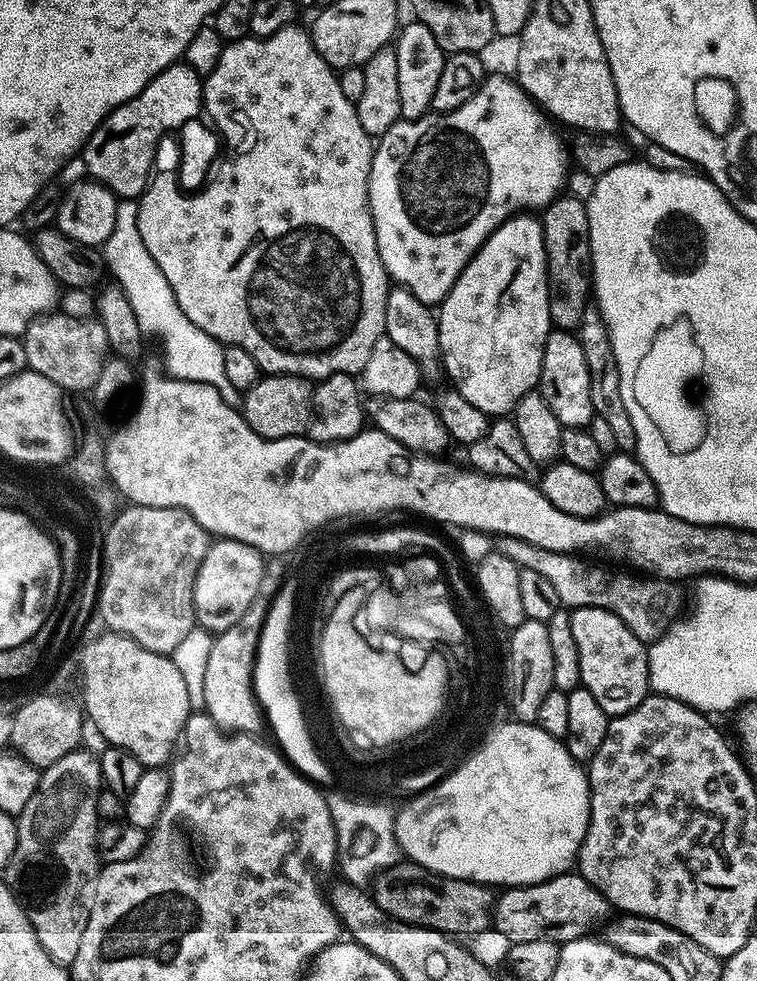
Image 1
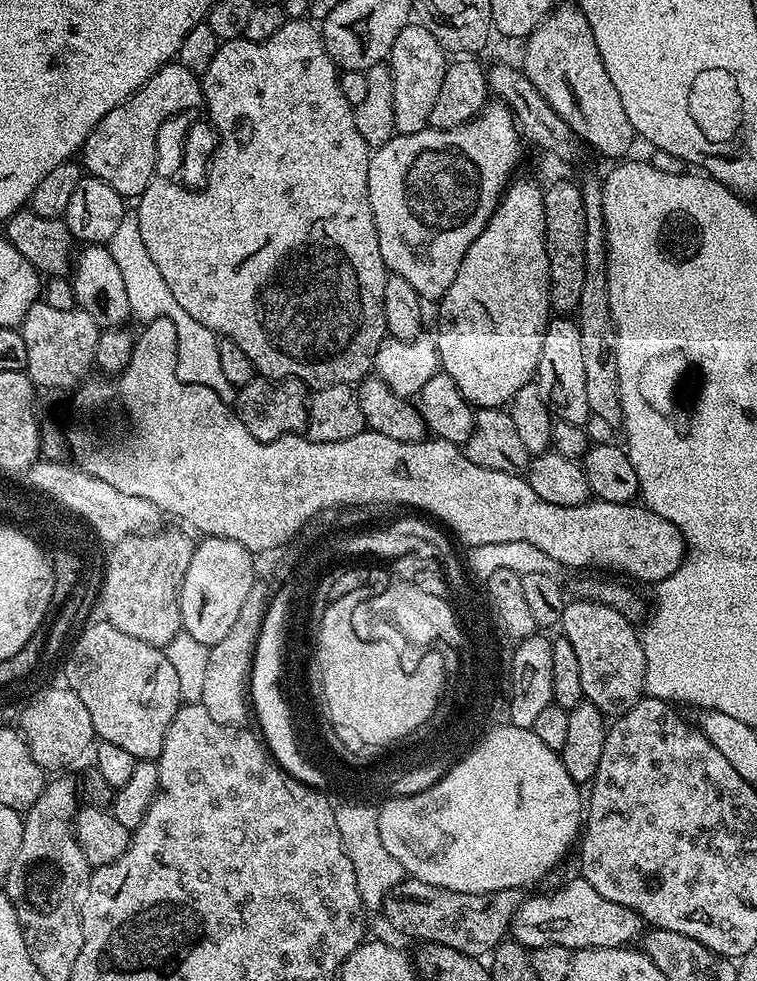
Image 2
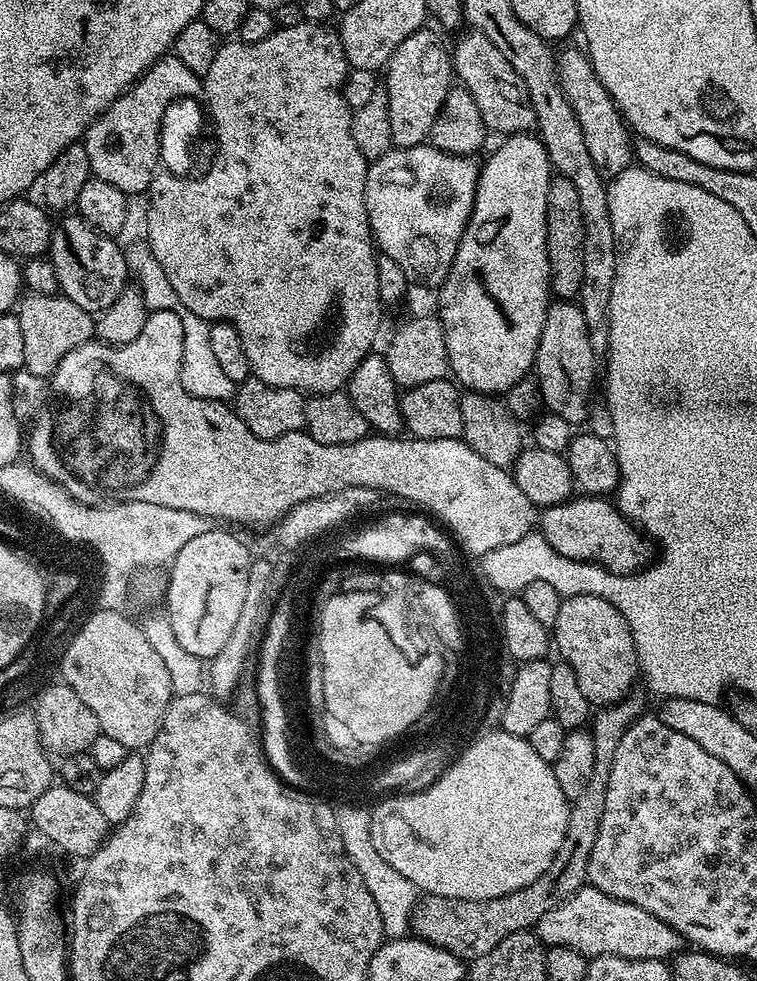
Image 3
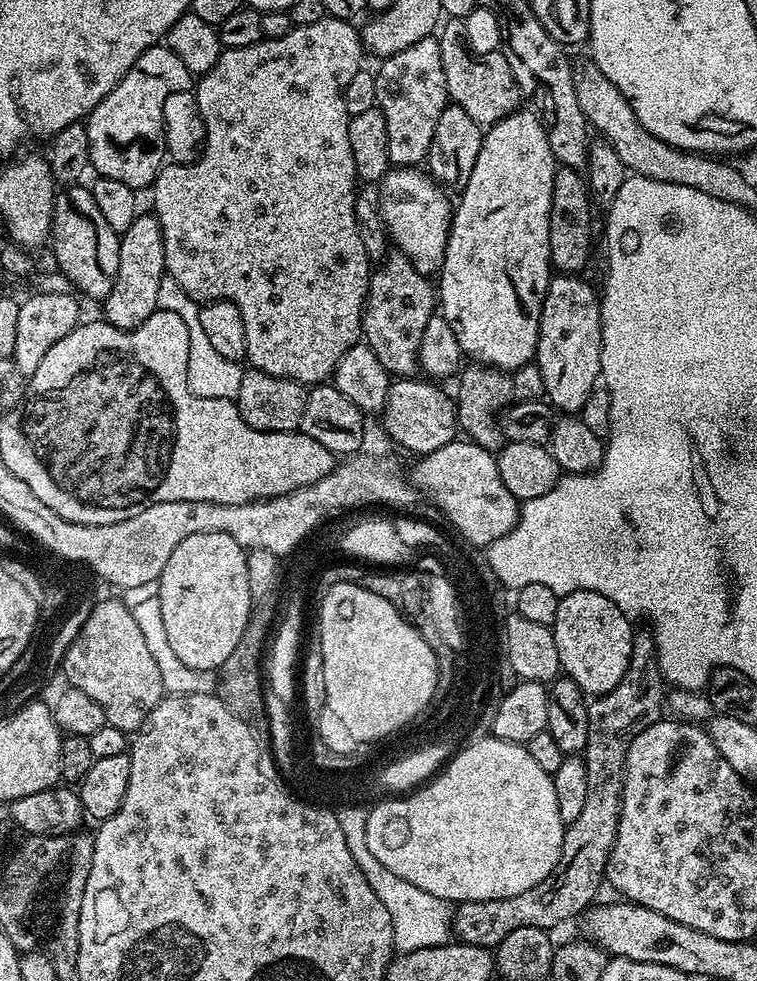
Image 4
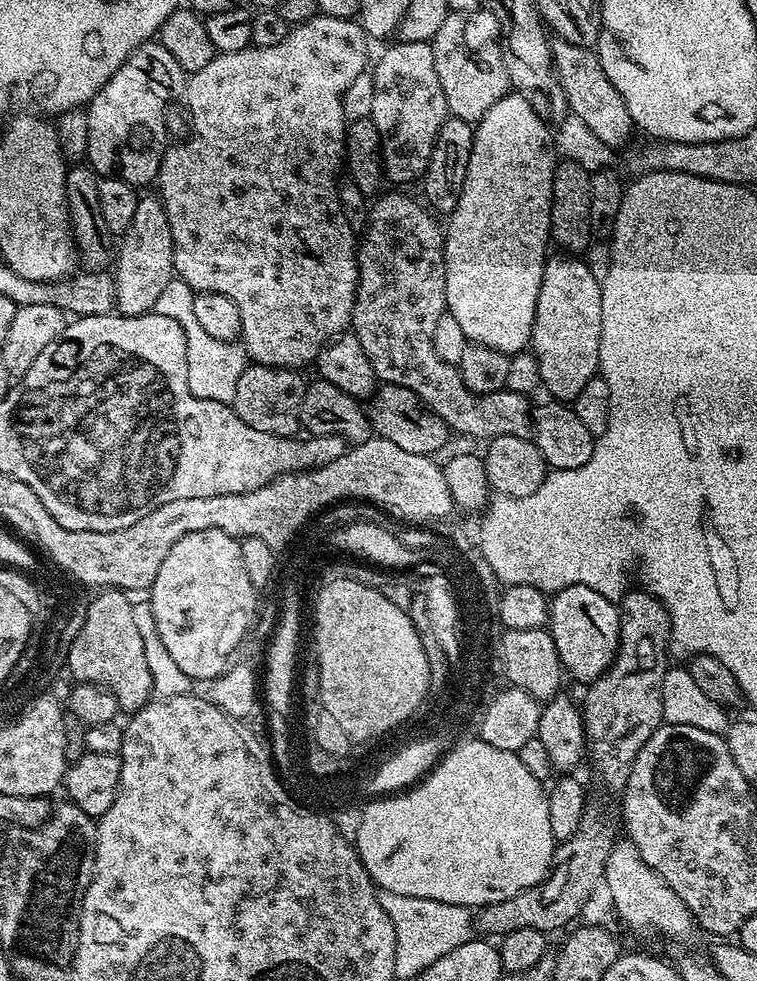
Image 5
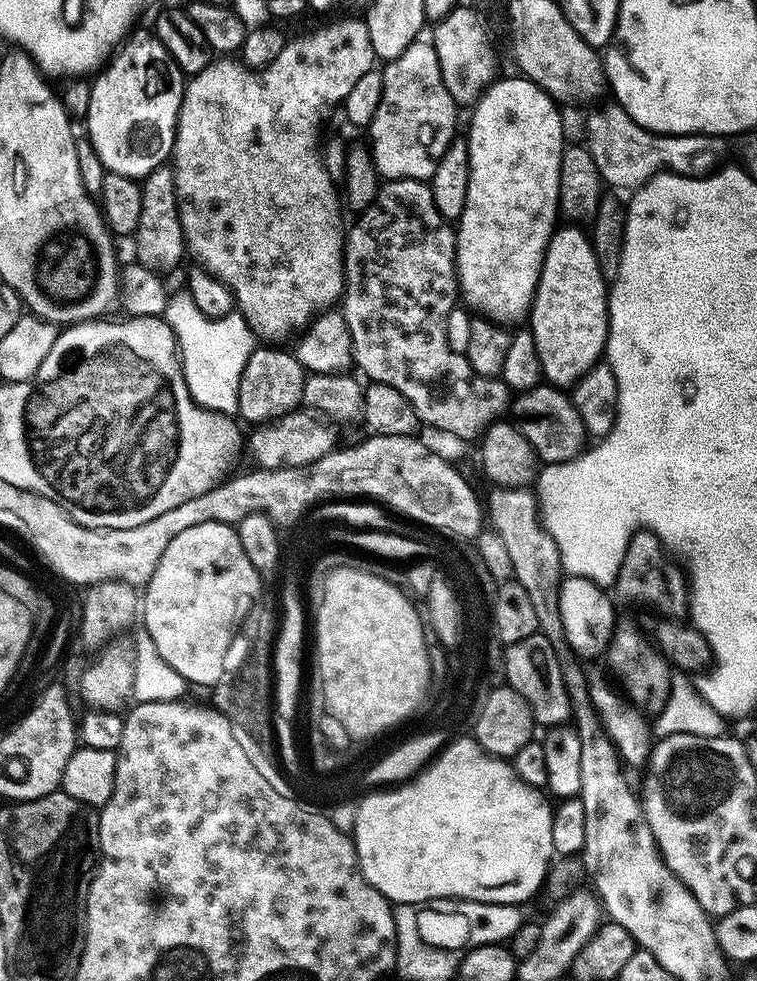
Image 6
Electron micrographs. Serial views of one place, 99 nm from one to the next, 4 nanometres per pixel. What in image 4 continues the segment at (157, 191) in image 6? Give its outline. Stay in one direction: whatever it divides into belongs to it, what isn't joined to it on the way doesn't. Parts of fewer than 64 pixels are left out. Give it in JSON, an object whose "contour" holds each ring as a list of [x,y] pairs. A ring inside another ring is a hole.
{"contour":[[[137,215],[130,230],[120,236],[117,277],[114,278],[109,296],[102,301],[103,319],[116,328],[131,330],[142,326],[142,322],[146,322],[146,318],[150,318],[160,308],[158,286],[162,286],[166,278],[164,243],[160,223],[156,221],[155,215],[147,215]]]}

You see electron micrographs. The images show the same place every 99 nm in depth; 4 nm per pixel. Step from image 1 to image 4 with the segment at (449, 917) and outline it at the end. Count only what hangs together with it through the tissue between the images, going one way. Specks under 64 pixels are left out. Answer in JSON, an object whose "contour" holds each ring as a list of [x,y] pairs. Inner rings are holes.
{"contour":[[[637,631],[632,638],[630,666],[626,666],[626,674],[622,674],[622,682],[618,682],[618,686],[614,686],[614,690],[610,690],[604,696],[595,697],[588,705],[588,737],[582,753],[586,766],[586,803],[582,805],[578,818],[574,818],[574,822],[565,827],[562,850],[554,870],[550,870],[550,874],[546,874],[546,878],[542,878],[538,886],[530,886],[530,890],[522,890],[522,894],[514,894],[510,898],[463,901],[455,909],[452,918],[452,931],[459,943],[492,950],[506,938],[506,934],[511,934],[522,927],[555,930],[554,928],[566,923],[571,916],[579,917],[597,899],[596,891],[599,890],[600,884],[605,883],[604,867],[608,864],[608,855],[618,830],[620,794],[624,785],[624,763],[628,747],[637,734],[646,730],[646,726],[655,724],[661,719],[660,707],[664,708],[665,704],[666,681],[656,661],[656,643],[651,631]]]}

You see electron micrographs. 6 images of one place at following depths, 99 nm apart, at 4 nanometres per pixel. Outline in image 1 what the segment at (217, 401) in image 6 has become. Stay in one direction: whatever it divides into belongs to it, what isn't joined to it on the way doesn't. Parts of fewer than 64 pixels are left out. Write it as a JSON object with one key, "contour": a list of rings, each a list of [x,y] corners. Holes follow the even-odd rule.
{"contour":[[[124,198],[117,203],[114,230],[110,230],[110,238],[102,245],[102,264],[116,275],[115,283],[124,292],[138,320],[138,329],[144,338],[153,336],[158,343],[164,344],[164,368],[171,379],[202,382],[214,386],[218,394],[222,394],[222,402],[226,406],[239,409],[242,394],[234,390],[234,385],[226,378],[226,369],[222,363],[224,348],[220,341],[214,339],[206,330],[198,330],[186,314],[182,314],[182,306],[178,306],[178,298],[174,298],[174,290],[170,290],[170,282],[166,282],[166,274],[158,270],[158,262],[150,258],[150,250],[142,242],[142,233],[138,230],[138,203],[135,199]]]}

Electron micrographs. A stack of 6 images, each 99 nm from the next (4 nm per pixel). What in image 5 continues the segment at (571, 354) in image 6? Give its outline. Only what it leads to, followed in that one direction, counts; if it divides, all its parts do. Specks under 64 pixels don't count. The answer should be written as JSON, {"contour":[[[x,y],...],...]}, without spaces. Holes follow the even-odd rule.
{"contour":[[[560,254],[557,260],[545,263],[530,341],[530,351],[538,358],[543,391],[560,402],[575,400],[582,386],[600,372],[602,284],[580,260]]]}

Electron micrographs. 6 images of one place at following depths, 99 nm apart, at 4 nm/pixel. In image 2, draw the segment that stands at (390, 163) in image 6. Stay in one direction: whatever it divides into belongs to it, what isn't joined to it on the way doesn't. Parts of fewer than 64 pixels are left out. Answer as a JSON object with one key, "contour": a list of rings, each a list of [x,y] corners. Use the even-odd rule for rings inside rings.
{"contour":[[[409,22],[402,30],[402,34],[394,38],[394,46],[390,50],[386,63],[388,69],[392,71],[394,82],[394,126],[397,133],[414,134],[418,130],[429,127],[430,110],[434,110],[438,90],[442,90],[442,78],[449,66],[449,61],[444,60],[444,56],[446,57],[446,50],[438,42],[438,38],[434,38],[434,34],[430,34],[430,30],[426,30],[426,26],[422,23]]]}

